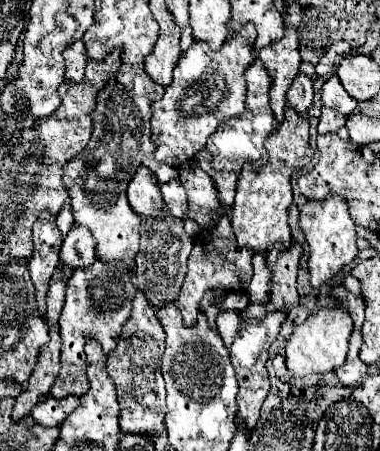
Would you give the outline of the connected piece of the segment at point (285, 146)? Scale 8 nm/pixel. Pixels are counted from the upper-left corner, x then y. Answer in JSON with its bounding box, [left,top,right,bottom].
[233,107,313,253]

